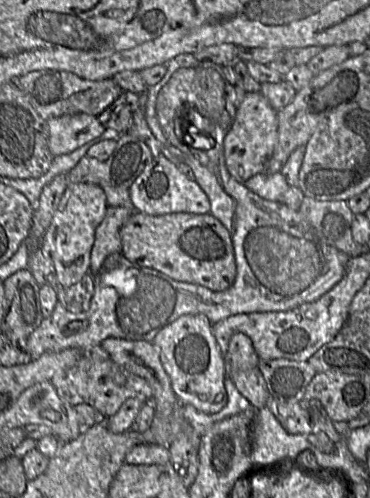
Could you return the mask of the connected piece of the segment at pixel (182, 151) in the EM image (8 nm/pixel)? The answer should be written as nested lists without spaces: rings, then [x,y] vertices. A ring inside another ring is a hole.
[[[193,54],[178,55],[169,60],[166,67],[167,72],[163,79],[147,88],[145,120],[159,144],[160,153],[172,163],[184,164],[190,168],[190,177],[208,196],[210,214],[230,233],[236,264],[235,280],[224,291],[212,291],[198,284],[176,281],[155,269],[141,267],[120,253],[111,254],[105,259],[100,271],[93,275],[95,290],[87,311],[69,312],[58,301],[51,316],[44,318],[27,336],[27,346],[32,360],[45,352],[59,352],[68,348],[78,348],[84,352],[107,338],[152,342],[161,329],[187,314],[203,314],[214,324],[239,314],[293,310],[318,300],[345,274],[351,257],[321,241],[298,210],[277,201],[261,198],[229,174],[224,158],[224,138],[239,106],[237,82],[236,85],[230,82],[221,65],[211,61],[198,61]]]

